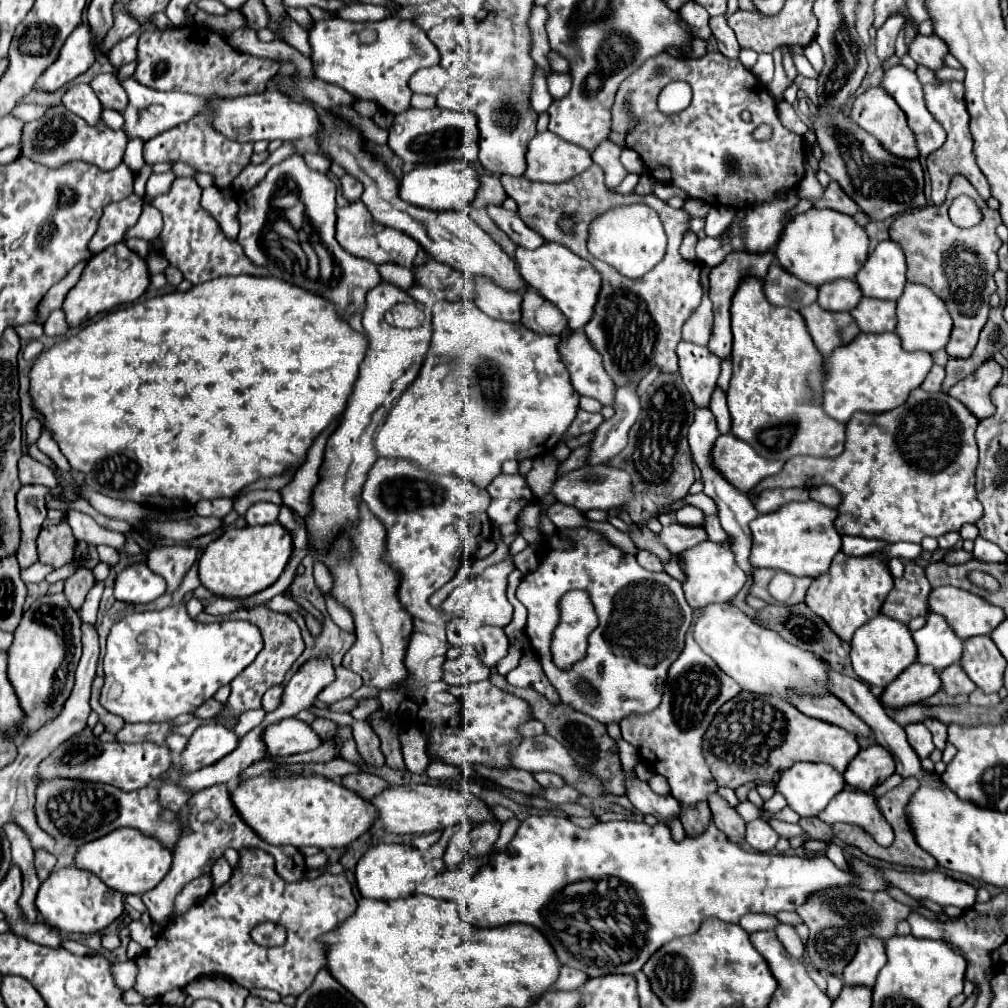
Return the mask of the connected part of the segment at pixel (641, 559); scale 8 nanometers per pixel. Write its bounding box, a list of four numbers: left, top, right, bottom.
[636,549,662,571]

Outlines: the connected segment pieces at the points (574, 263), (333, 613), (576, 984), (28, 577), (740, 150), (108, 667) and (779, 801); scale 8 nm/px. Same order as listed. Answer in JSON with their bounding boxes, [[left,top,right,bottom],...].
[[514,243,600,329],[324,595,354,631],[554,967,588,991],[20,561,52,583],[612,51,806,209],[100,592,264,723],[763,793,787,813]]

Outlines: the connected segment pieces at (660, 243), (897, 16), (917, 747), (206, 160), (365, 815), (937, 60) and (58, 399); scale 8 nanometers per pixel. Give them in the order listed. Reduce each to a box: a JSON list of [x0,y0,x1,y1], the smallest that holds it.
[[588,203,666,277],[876,13,906,59],[906,723,934,759],[144,113,252,189],[232,775,378,851],[908,35,948,69],[30,275,368,507]]

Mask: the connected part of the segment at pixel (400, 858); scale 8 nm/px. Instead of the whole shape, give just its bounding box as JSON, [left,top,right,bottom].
[356,845,426,901]

